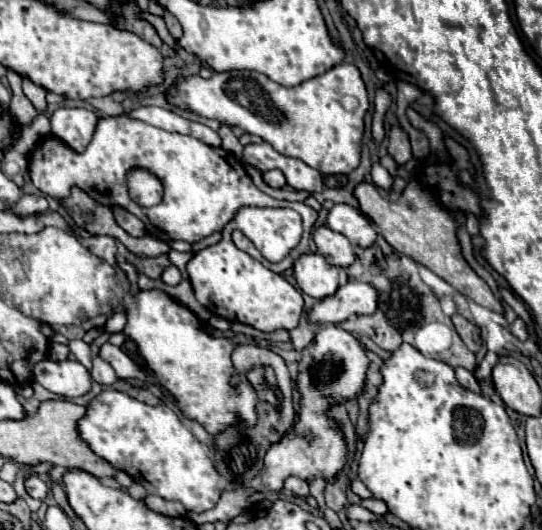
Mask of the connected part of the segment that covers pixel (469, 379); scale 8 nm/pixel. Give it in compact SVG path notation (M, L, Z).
M457 367L457 369L455 369L455 373L457 373L457 381L459 381L465 389L475 391L475 393L479 393L479 391L481 391L479 381L475 379L475 375L473 375L471 371L467 371L467 369L463 369L463 367Z

